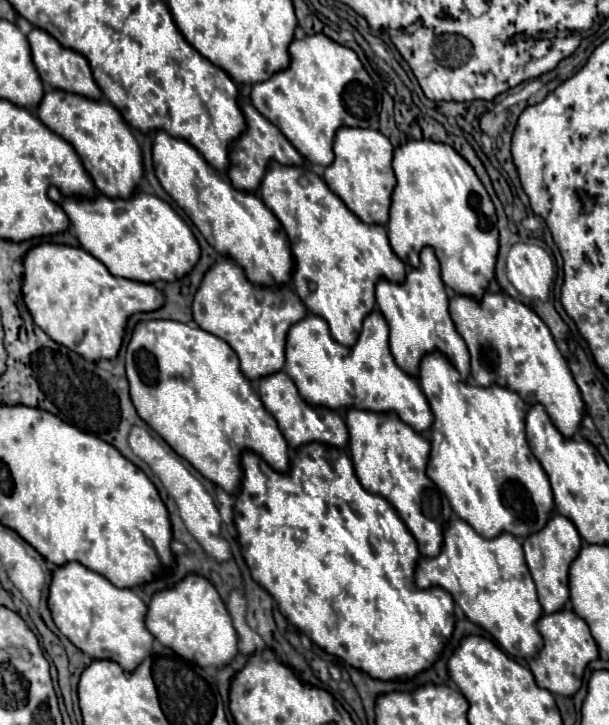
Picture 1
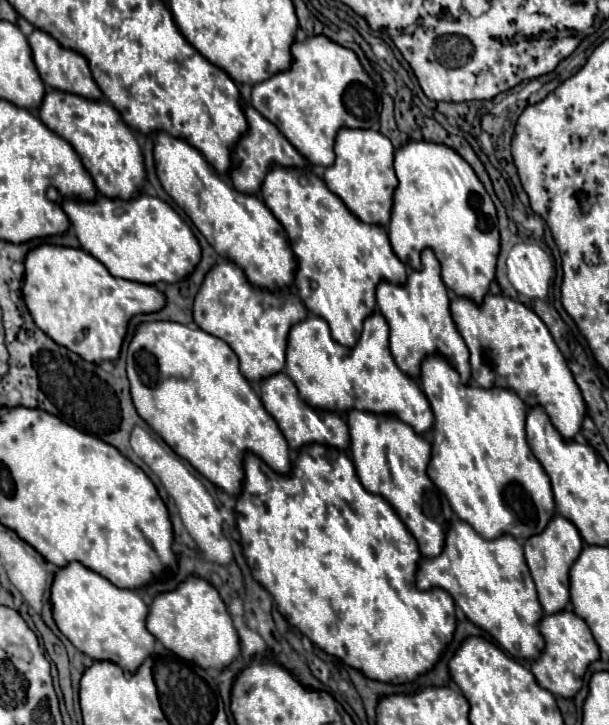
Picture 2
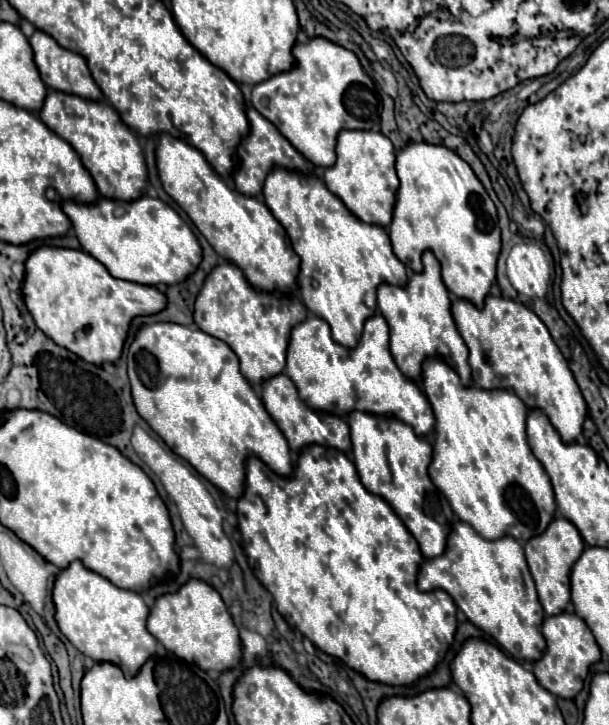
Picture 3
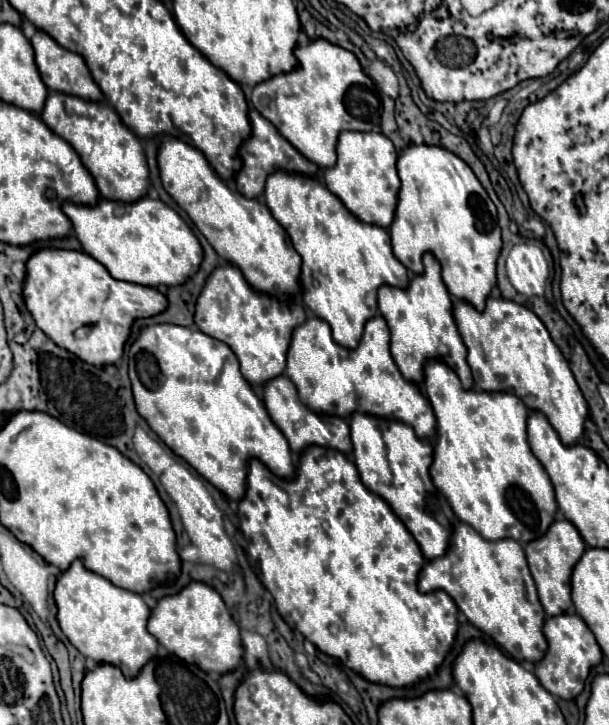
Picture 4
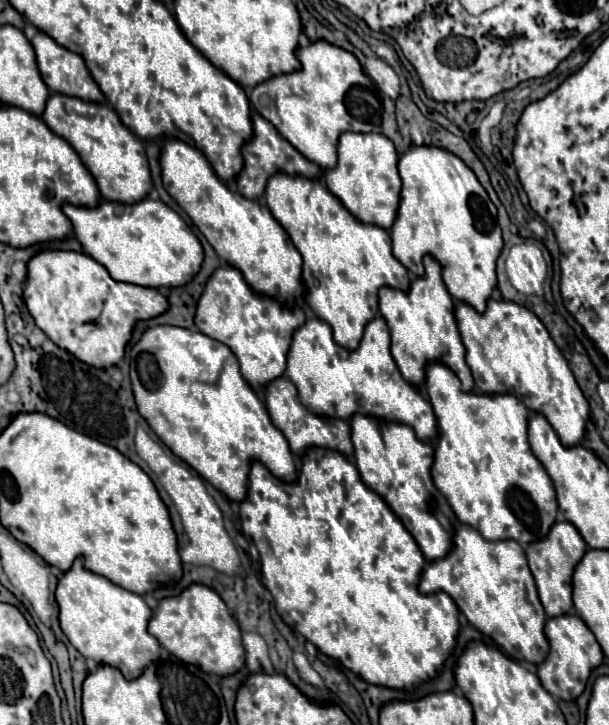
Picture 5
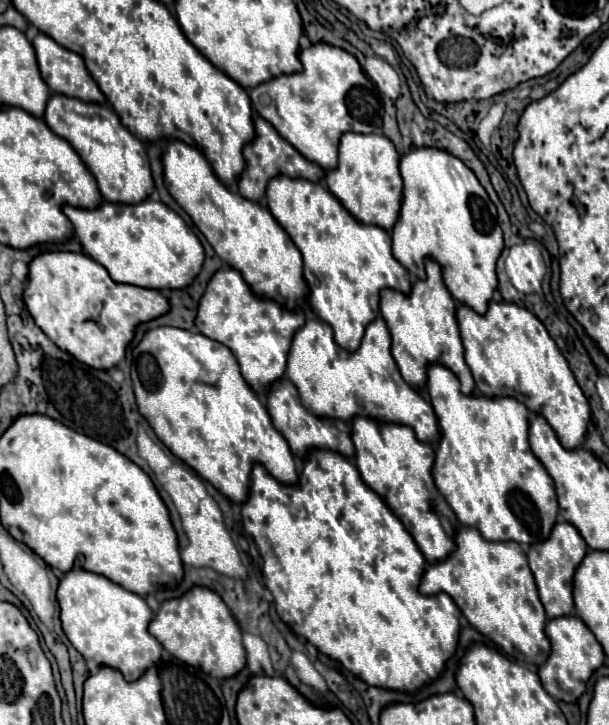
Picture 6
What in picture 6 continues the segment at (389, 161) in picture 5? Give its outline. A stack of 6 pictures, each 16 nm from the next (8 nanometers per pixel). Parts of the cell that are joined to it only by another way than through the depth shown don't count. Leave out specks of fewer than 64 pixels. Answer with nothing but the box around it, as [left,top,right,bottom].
[326,134,402,230]

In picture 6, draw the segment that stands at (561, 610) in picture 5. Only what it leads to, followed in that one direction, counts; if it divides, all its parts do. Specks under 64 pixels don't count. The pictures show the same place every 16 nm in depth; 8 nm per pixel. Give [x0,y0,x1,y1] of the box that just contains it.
[528,522,588,618]

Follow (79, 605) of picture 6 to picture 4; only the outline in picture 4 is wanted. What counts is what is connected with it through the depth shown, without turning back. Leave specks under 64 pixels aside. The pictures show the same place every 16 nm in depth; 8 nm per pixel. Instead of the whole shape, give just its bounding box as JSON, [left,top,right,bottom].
[54,560,158,678]

